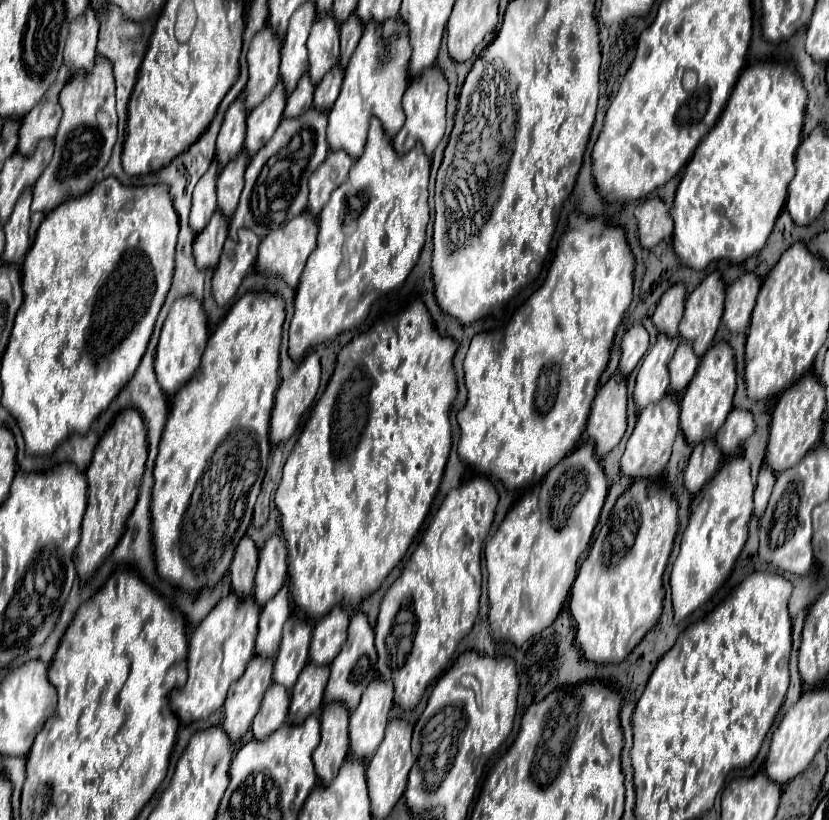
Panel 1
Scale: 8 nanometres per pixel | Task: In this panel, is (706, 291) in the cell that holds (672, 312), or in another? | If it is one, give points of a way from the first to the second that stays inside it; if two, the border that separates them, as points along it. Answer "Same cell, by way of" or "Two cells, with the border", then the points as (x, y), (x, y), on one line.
Two cells, with the border (679, 338), (679, 324), (682, 320), (685, 311), (685, 300), (687, 299), (689, 291)

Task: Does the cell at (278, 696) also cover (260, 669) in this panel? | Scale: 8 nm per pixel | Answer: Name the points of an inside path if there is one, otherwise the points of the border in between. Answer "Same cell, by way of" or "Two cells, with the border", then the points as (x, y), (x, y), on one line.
Two cells, with the border (250, 731), (254, 717), (258, 714), (258, 711), (260, 710), (264, 695), (266, 694), (266, 691), (273, 685), (273, 682)

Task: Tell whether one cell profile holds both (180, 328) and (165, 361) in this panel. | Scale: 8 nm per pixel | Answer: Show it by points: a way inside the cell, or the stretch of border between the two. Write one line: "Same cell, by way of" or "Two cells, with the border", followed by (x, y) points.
Same cell, by way of (167, 355)

